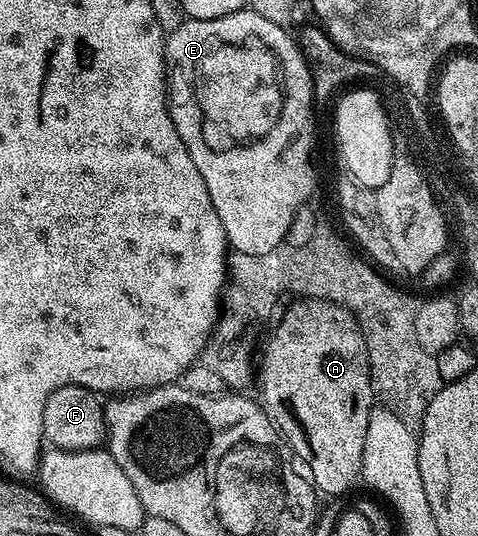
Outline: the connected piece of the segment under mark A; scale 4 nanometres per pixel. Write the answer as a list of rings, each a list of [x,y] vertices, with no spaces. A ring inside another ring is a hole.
[[[299,299],[293,300],[284,310],[281,321],[271,330],[272,338],[264,349],[264,362],[258,365],[258,385],[260,381],[260,394],[258,400],[264,407],[265,413],[273,425],[280,430],[280,436],[284,438],[289,449],[301,462],[308,464],[307,472],[316,489],[324,485],[319,491],[324,495],[344,493],[360,477],[360,464],[362,463],[362,451],[366,439],[366,427],[374,406],[368,402],[368,381],[364,377],[364,345],[360,345],[360,333],[356,333],[356,325],[352,325],[352,317],[348,313],[340,313],[340,309],[332,309],[332,305],[304,305]]]

